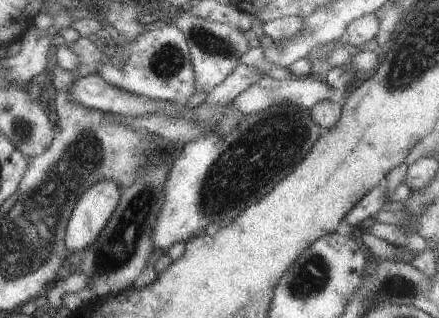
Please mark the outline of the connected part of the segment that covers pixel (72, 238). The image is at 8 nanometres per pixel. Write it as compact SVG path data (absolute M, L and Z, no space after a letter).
M102 178L78 194L78 200L66 222L64 244L68 254L72 250L82 252L82 248L94 242L94 238L108 222L110 214L114 214L120 194L120 182L110 178Z

